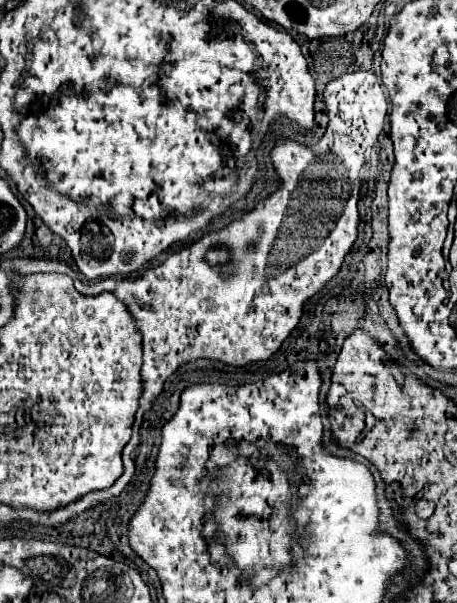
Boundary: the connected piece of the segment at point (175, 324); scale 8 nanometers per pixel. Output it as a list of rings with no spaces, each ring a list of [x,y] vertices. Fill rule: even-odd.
[[[357,71],[331,79],[324,90],[323,98],[329,118],[323,139],[315,147],[301,147],[295,141],[279,141],[275,145],[271,161],[279,169],[283,187],[269,199],[261,201],[249,215],[233,221],[221,231],[199,239],[189,249],[167,257],[167,261],[159,267],[147,269],[141,279],[125,279],[121,283],[113,279],[103,279],[89,281],[85,285],[85,279],[81,279],[79,275],[79,279],[75,281],[75,289],[83,295],[99,295],[103,291],[109,291],[119,297],[127,305],[143,337],[143,393],[139,397],[139,411],[147,411],[151,407],[151,401],[161,393],[165,379],[185,361],[211,357],[231,365],[245,365],[251,361],[269,359],[287,339],[287,335],[297,327],[303,303],[339,271],[349,247],[357,237],[357,201],[361,189],[359,169],[365,163],[367,149],[371,149],[371,145],[375,145],[383,133],[389,102],[385,87],[373,71]],[[327,219],[339,219],[335,221],[335,229],[331,229],[331,233],[327,233]],[[215,245],[223,245],[229,249],[231,259],[227,263],[209,265],[205,255]]]

